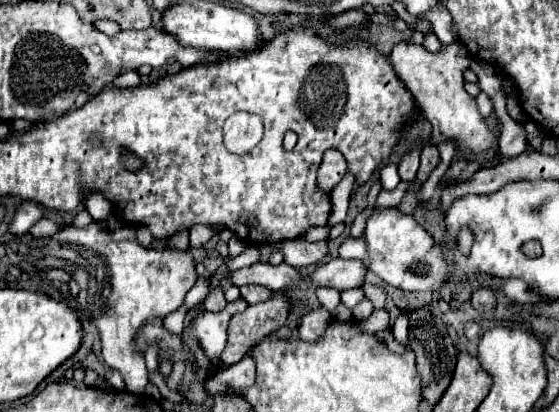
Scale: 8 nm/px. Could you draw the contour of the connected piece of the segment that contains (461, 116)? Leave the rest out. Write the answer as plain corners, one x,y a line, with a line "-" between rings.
402,40
392,48
390,62
394,66
396,76
404,82
406,90
412,92
418,108
424,110
426,118
430,120
432,144
440,144
448,138
456,138
462,152
470,156
472,152
488,150
496,142
494,134
486,126
486,120
480,116
476,108
476,100
470,98
470,94
462,88
464,86
462,72
470,66
468,50
462,44
454,42
442,46
438,54
430,54
424,46
416,46

